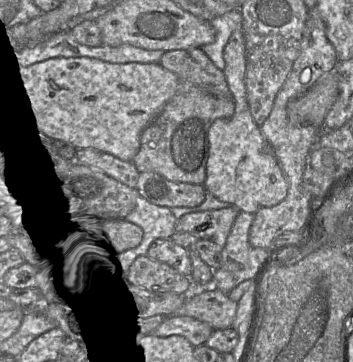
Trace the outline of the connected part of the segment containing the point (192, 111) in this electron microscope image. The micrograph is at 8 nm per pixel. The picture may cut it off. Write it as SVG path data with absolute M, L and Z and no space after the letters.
M201 48L166 51L159 64L177 75L180 81L178 91L142 132L140 148L132 162L139 173L153 172L172 182L203 185L209 151L208 130L215 120L231 118L234 115L235 103L232 94L224 72L215 66Z

